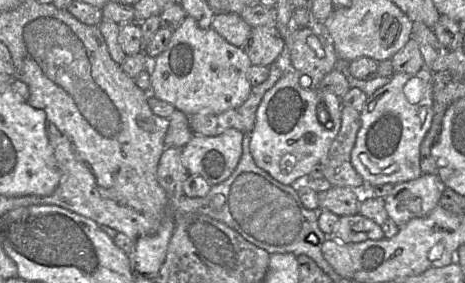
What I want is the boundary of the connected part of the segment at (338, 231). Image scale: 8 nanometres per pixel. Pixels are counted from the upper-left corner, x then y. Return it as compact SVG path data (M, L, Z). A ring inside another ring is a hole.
M360 214L340 216L330 235L343 243L385 238L380 225Z

